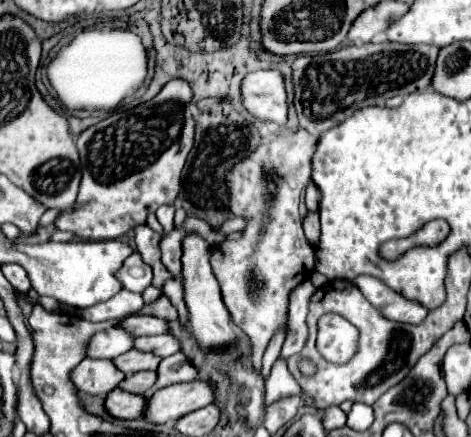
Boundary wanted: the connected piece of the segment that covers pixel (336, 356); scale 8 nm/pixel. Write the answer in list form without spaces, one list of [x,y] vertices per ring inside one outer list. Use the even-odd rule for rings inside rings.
[[[324,315],[318,321],[318,351],[324,359],[343,364],[356,353],[358,329],[340,315]]]

